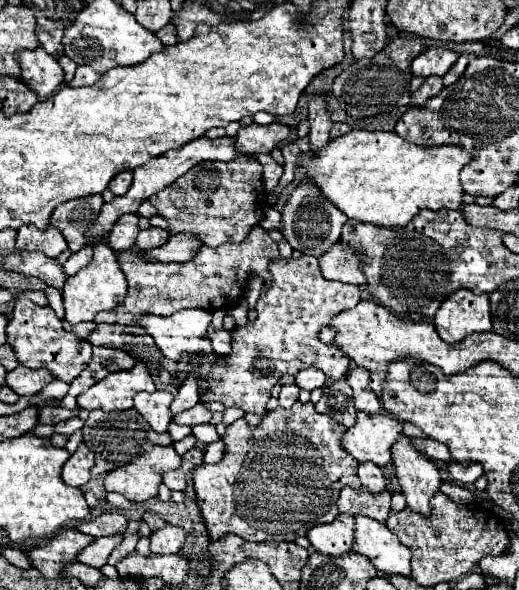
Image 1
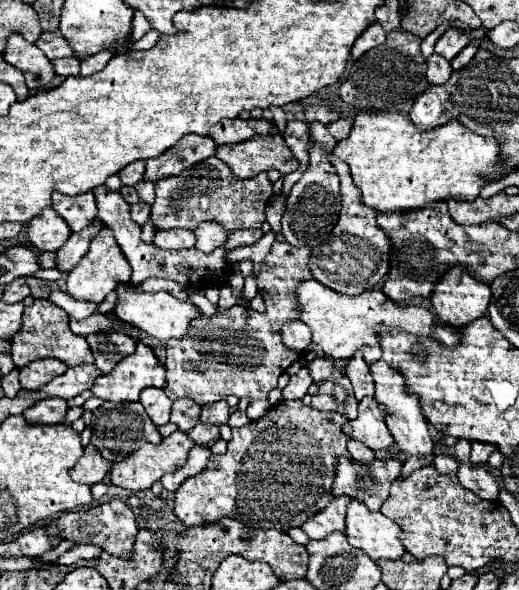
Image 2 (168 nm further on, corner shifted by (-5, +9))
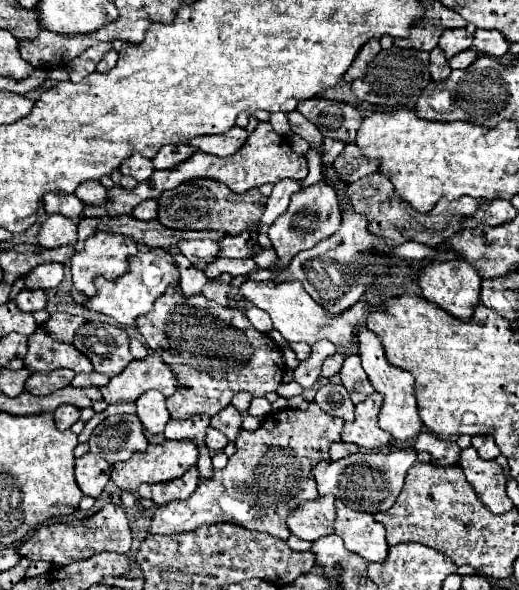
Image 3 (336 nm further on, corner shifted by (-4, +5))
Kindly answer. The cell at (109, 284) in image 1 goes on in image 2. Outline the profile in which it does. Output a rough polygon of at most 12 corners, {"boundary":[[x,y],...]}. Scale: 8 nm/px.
{"boundary":[[101,229],[67,273],[67,293],[99,305],[131,265]]}

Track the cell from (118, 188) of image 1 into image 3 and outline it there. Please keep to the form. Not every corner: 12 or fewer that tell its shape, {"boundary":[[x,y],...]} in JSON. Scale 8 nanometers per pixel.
{"boundary":[[136,153],[122,161],[120,173],[146,181],[154,165]]}

